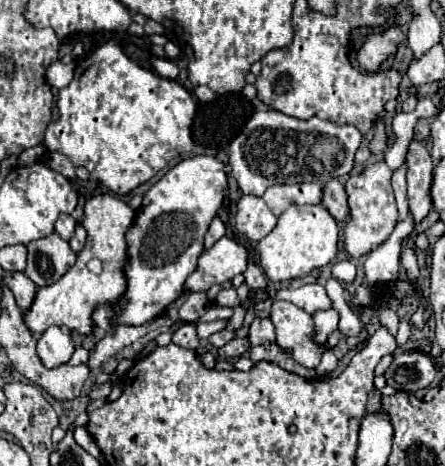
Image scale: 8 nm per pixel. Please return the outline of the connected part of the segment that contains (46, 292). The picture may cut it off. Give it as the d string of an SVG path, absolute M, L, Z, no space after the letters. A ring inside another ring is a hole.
M112 194L94 196L84 206L84 222L82 226L88 232L88 240L84 250L78 254L76 264L52 286L38 288L36 298L28 312L24 312L26 326L34 334L46 332L50 326L66 326L70 332L78 332L82 336L90 336L94 330L92 314L102 304L114 304L126 294L126 262L128 262L128 244L126 244L126 232L134 224L136 212L118 200ZM90 258L102 260L102 274L96 276L86 268L86 262Z

